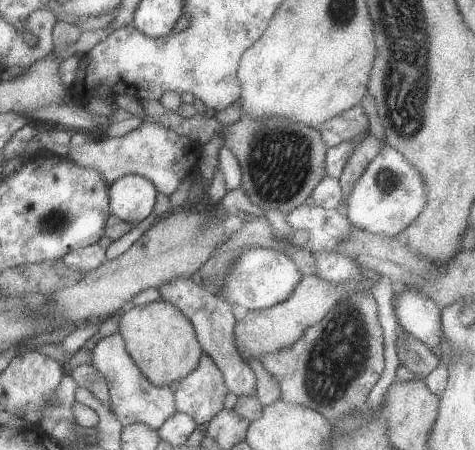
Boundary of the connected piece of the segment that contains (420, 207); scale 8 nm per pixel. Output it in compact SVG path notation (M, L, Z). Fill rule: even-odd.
M388 145L368 166L364 177L354 187L346 205L349 218L356 228L375 234L402 237L404 232L422 215L429 202L428 183L420 168L399 149Z

